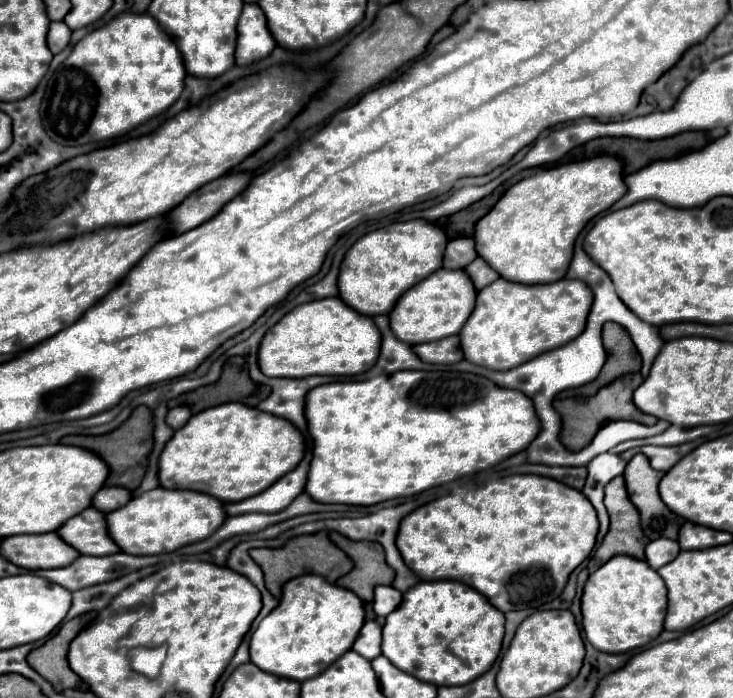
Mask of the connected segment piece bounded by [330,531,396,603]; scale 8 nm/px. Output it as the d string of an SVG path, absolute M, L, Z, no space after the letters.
M330 531L330 539L354 561L354 569L340 577L336 585L354 591L364 603L374 599L376 585L392 585L396 573L388 567L380 543L352 541L336 531Z

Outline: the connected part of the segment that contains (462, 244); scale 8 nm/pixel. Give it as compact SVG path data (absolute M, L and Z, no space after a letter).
M458 237L458 239L452 239L446 247L444 267L446 269L464 269L476 257L478 257L478 253L476 253L474 239L472 237Z

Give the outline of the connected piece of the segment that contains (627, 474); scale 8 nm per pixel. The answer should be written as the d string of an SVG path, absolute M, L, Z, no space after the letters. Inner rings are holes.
M638 453L630 459L630 463L626 465L626 471L624 471L624 479L626 479L626 489L628 489L628 497L630 501L636 505L636 509L640 511L640 525L642 525L642 531L648 539L660 539L660 537L666 537L666 539L676 539L678 535L678 529L682 527L684 519L676 513L672 513L660 499L658 495L658 483L660 479L664 477L664 471L656 471L650 467L648 459Z

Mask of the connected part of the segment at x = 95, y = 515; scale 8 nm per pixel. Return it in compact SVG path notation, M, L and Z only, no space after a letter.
M96 507L84 509L80 515L72 517L58 531L64 541L72 543L80 551L80 555L112 555L120 551L120 547L108 535L106 515Z

